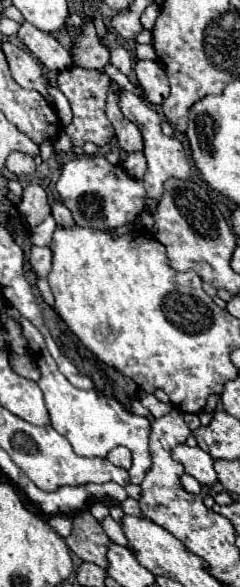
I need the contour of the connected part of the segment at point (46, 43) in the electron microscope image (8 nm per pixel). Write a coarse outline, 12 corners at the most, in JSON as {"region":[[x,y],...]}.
{"region":[[28,21],[18,39],[50,71],[72,65],[70,53]]}

